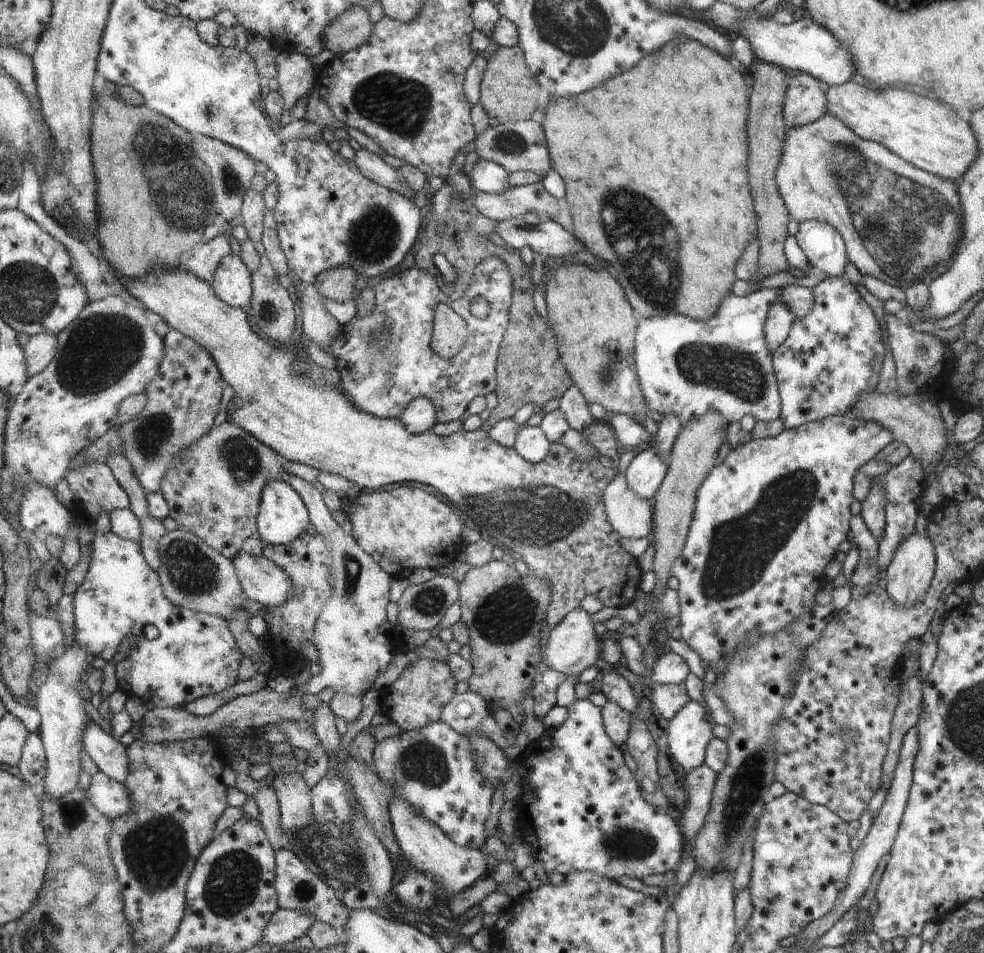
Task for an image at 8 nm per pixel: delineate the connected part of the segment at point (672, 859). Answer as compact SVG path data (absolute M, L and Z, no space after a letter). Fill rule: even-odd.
M576 699L568 706L568 718L562 726L546 729L536 741L534 762L538 762L538 790L531 782L523 780L521 797L528 797L528 820L522 822L526 840L532 840L532 853L547 875L553 873L566 877L579 871L592 872L617 881L622 876L641 882L648 876L675 871L684 856L685 840L678 822L668 812L649 803L642 796L634 774L626 768L622 752L605 730L601 708L588 699Z

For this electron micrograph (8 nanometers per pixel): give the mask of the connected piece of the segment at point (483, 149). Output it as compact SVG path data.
M532 119L526 121L509 121L498 126L488 127L472 143L478 155L477 160L486 160L502 166L508 174L517 171L529 171L546 176L552 170L549 156L548 140L542 123Z

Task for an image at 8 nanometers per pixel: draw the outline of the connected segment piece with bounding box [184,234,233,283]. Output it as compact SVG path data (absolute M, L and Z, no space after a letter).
M222 234L201 244L192 253L184 267L202 277L202 280L213 283L224 258L233 254L229 234Z

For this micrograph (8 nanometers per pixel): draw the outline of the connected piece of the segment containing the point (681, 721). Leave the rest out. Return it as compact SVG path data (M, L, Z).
M688 700L688 704L684 704L672 720L665 723L667 732L667 741L672 756L682 766L686 773L698 769L698 766L705 764L705 750L709 746L709 742L713 740L714 733L710 723L706 719L704 703L696 702L696 700Z

